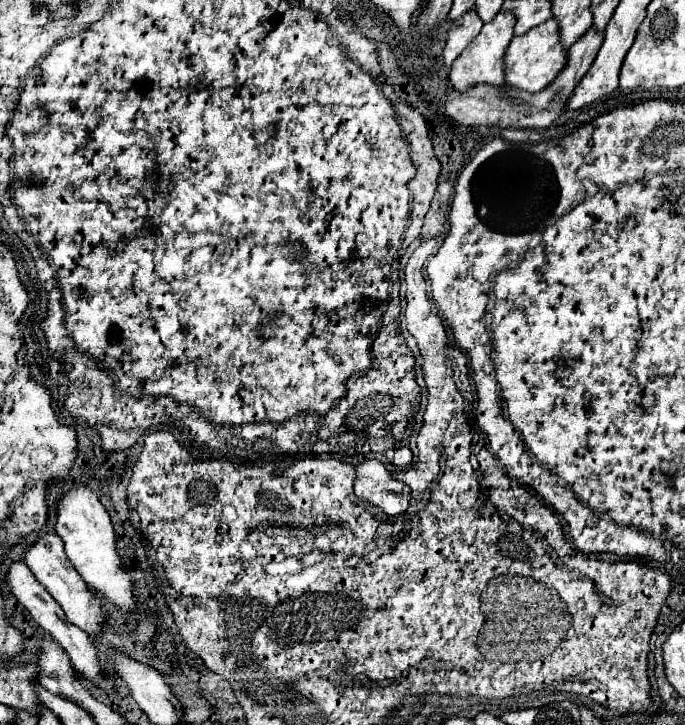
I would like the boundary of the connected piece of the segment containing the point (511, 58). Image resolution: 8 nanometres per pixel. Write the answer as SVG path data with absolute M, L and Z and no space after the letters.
M549 19L543 25L529 29L525 35L513 37L507 51L505 51L505 83L521 89L521 91L529 91L529 93L537 93L541 91L555 79L563 65L565 65L565 51L559 45L559 33L557 33L557 21Z

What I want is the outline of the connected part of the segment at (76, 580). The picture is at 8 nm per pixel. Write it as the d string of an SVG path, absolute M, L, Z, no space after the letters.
M47 533L41 539L37 539L27 549L25 563L31 569L31 573L35 575L35 579L39 579L39 583L45 585L45 589L53 595L53 599L63 607L63 611L71 623L75 623L89 635L101 631L101 623L105 621L105 611L101 609L101 601L97 601L95 595L91 595L91 591L87 589L87 583L79 577L77 571L73 571L71 561L67 561L67 555L63 551L63 541L59 535Z

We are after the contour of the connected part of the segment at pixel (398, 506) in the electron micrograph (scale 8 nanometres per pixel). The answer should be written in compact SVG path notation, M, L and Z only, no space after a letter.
M363 461L357 465L355 493L381 507L387 515L405 513L411 501L411 489L403 481L393 479L381 461Z

